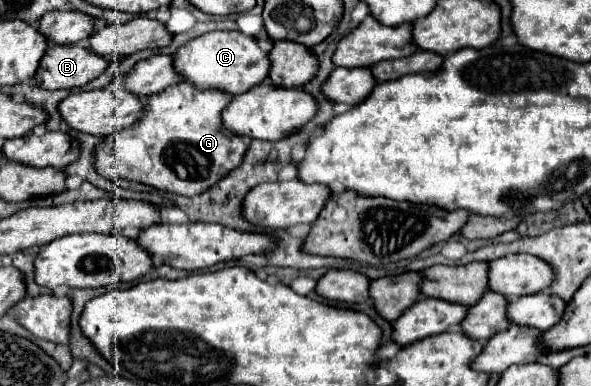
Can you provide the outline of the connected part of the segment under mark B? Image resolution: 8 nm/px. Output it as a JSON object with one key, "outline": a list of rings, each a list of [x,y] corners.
{"outline":[[[51,46],[41,60],[37,80],[47,90],[81,88],[111,66],[109,58],[89,52],[85,46]]]}

